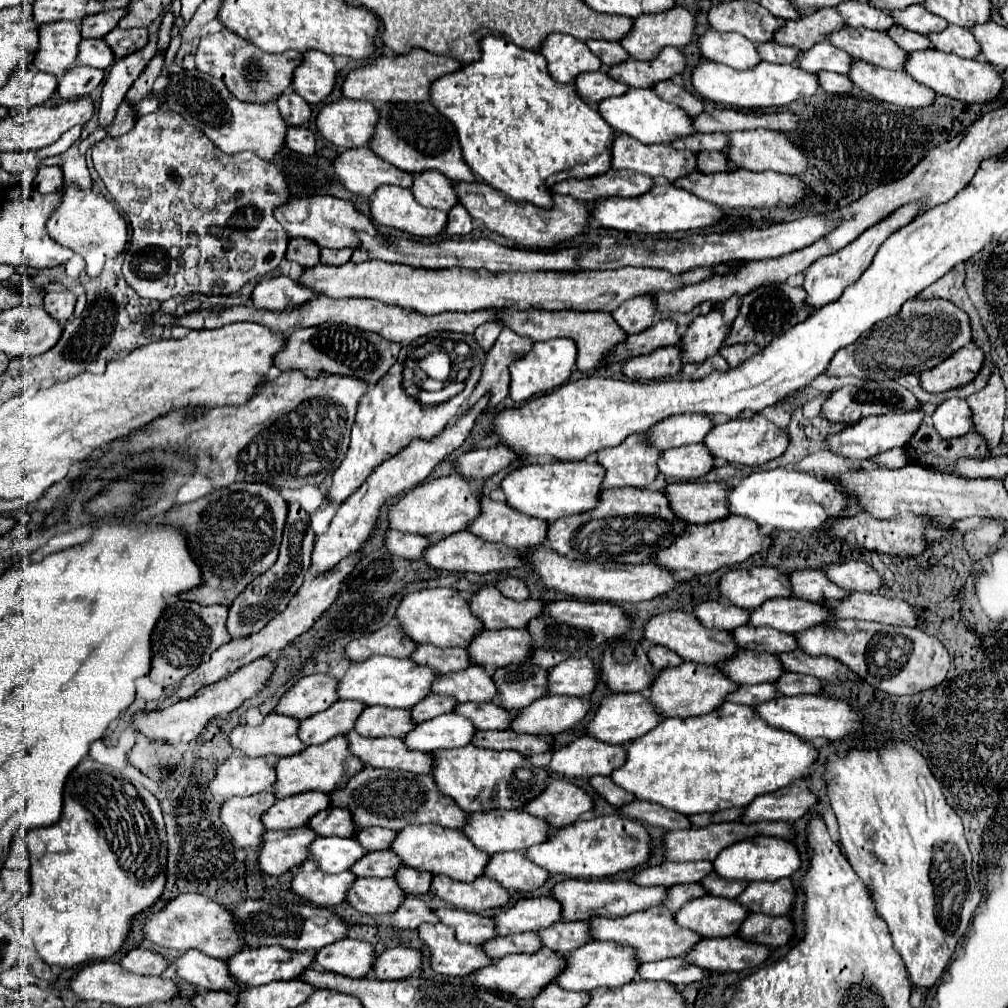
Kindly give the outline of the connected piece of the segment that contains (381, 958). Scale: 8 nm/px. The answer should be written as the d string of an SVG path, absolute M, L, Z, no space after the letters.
M394 947L386 949L382 955L378 955L372 963L372 975L380 981L394 981L394 979L406 979L412 973L420 969L420 951L406 949L406 947Z

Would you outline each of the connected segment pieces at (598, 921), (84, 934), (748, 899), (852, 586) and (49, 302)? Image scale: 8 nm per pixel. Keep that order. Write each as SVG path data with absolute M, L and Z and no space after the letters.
M656 905L656 907L648 907L644 911L636 911L632 915L626 917L618 917L618 919L608 919L608 917L592 917L588 919L588 933L592 939L598 941L612 941L624 947L632 947L634 949L634 957L644 963L644 961L660 961L660 959L668 959L668 957L682 957L694 943L698 943L696 933L690 933L688 929L682 929L674 923L674 917L670 911L666 911L666 907Z
M84 759L70 775L66 789L64 789L64 809L62 809L62 817L58 823L50 825L50 827L38 827L38 829L30 829L26 833L26 845L28 845L28 853L30 853L30 895L26 895L24 899L24 929L32 935L34 939L34 947L38 949L40 957L48 963L48 965L60 965L62 969L70 969L88 961L100 961L104 957L114 955L122 941L126 939L128 933L128 925L130 919L144 911L146 907L154 905L162 893L162 887L166 883L166 831L164 831L164 819L162 819L162 809L158 799L138 781L134 779L126 779L122 771L106 767L102 763L96 763L92 759Z
M790 879L750 881L736 901L750 913L786 915L794 903L794 887Z
M862 561L830 563L830 565L824 565L822 571L832 583L836 583L846 591L876 591L882 585L882 579L878 577L878 573Z
M52 289L44 295L44 309L60 323L66 323L72 317L74 305L76 295L68 289Z

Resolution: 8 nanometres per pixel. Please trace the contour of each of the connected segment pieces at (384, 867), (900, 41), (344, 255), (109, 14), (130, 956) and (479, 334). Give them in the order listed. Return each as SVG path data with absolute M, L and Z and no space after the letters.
M384 849L366 853L350 867L350 871L354 871L356 877L392 877L400 865L400 859L390 849Z
M892 25L886 35L890 35L890 39L902 47L904 51L918 51L918 49L928 49L932 47L932 43L928 41L926 35L920 35L920 33L914 33L914 31L908 31L900 25Z
M320 249L320 261L326 265L344 265L352 257L352 249Z
M112 9L112 11L102 11L96 15L86 15L80 23L80 31L82 31L82 39L102 39L106 33L110 33L114 27L110 27L112 19L118 21L124 17L124 9Z
M132 949L132 951L128 951L120 959L120 965L126 971L138 973L138 975L160 975L168 967L168 963L162 957L158 957L154 951L148 951L148 949Z
M488 321L484 325L480 325L476 331L474 331L474 337L478 339L478 343L486 349L490 349L494 345L494 341L498 339L500 331L502 331L502 323L500 321Z

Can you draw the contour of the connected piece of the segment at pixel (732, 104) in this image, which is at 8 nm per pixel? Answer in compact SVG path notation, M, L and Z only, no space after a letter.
M702 59L692 71L692 89L702 101L724 105L738 111L748 109L766 109L766 107L782 107L800 97L810 97L818 91L818 79L812 73L806 73L794 65L778 65L760 61L752 69L736 71L726 65Z

